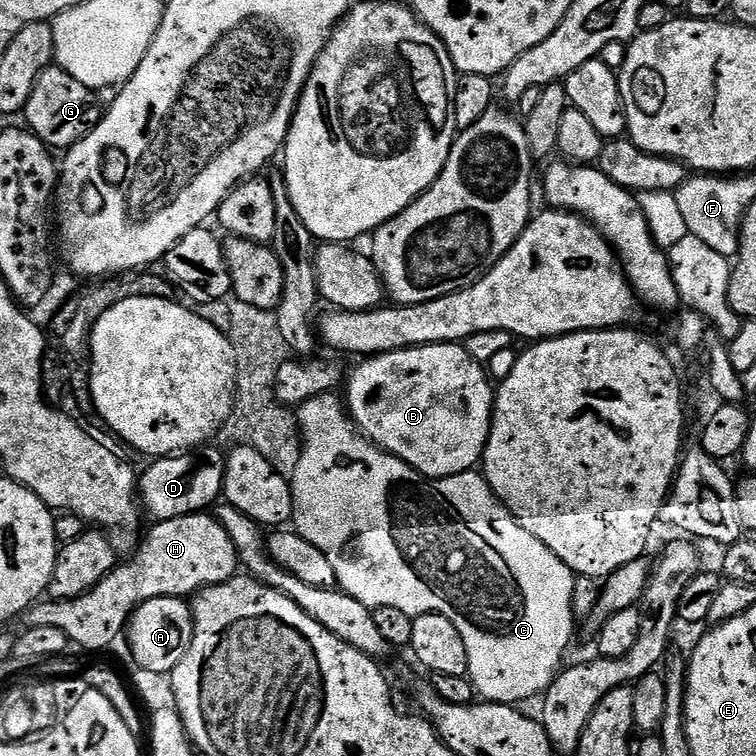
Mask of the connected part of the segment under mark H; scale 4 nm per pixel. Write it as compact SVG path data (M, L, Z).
M192 513L180 515L174 519L157 521L154 527L141 544L136 556L124 563L119 563L105 577L102 577L88 592L72 599L44 598L32 605L22 613L24 628L34 626L58 626L62 634L66 634L73 645L85 648L88 652L103 653L118 634L125 632L131 615L136 606L142 601L154 597L181 597L188 598L195 595L202 588L220 584L237 575L240 563L237 558L237 550L234 542L225 528L213 515L209 513Z

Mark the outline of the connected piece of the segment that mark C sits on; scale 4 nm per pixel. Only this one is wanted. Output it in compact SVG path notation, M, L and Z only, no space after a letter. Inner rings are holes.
M336 394L314 396L299 405L298 436L302 443L298 448L296 468L290 473L292 502L295 508L294 528L302 538L306 538L306 542L318 546L318 550L326 554L330 566L334 566L340 591L358 598L358 602L373 610L382 606L394 606L394 610L402 610L402 614L413 618L431 612L450 618L458 634L462 634L462 643L466 645L468 659L467 677L481 701L516 706L521 703L519 700L528 700L531 696L539 697L545 693L565 663L564 655L572 644L572 631L578 622L578 616L572 608L578 577L564 565L562 558L558 558L549 548L542 546L542 542L538 542L538 538L534 538L530 530L522 530L519 522L508 513L508 507L492 493L492 488L483 475L473 470L441 480L431 480L430 477L414 471L409 464L402 462L402 458L384 451L361 434L353 424L352 417L348 415L345 401L341 397L339 400Z

